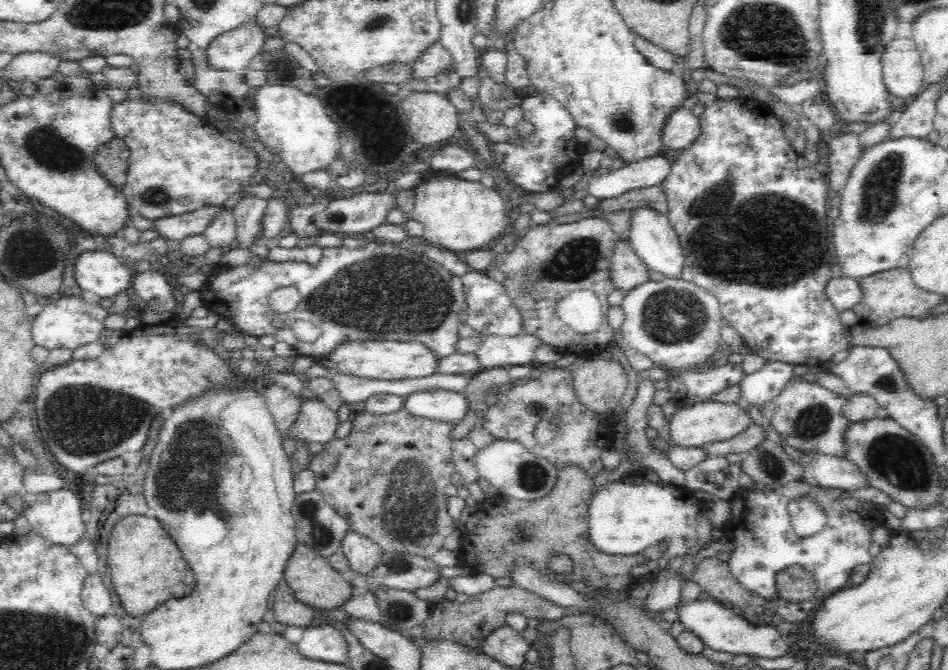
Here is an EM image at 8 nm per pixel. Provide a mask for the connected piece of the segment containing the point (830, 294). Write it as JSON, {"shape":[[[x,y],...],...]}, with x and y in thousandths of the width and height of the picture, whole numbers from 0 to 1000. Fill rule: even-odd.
{"shape":[[[887,412],[873,418],[869,437],[884,466],[900,461],[909,445],[909,428],[904,416]]]}

